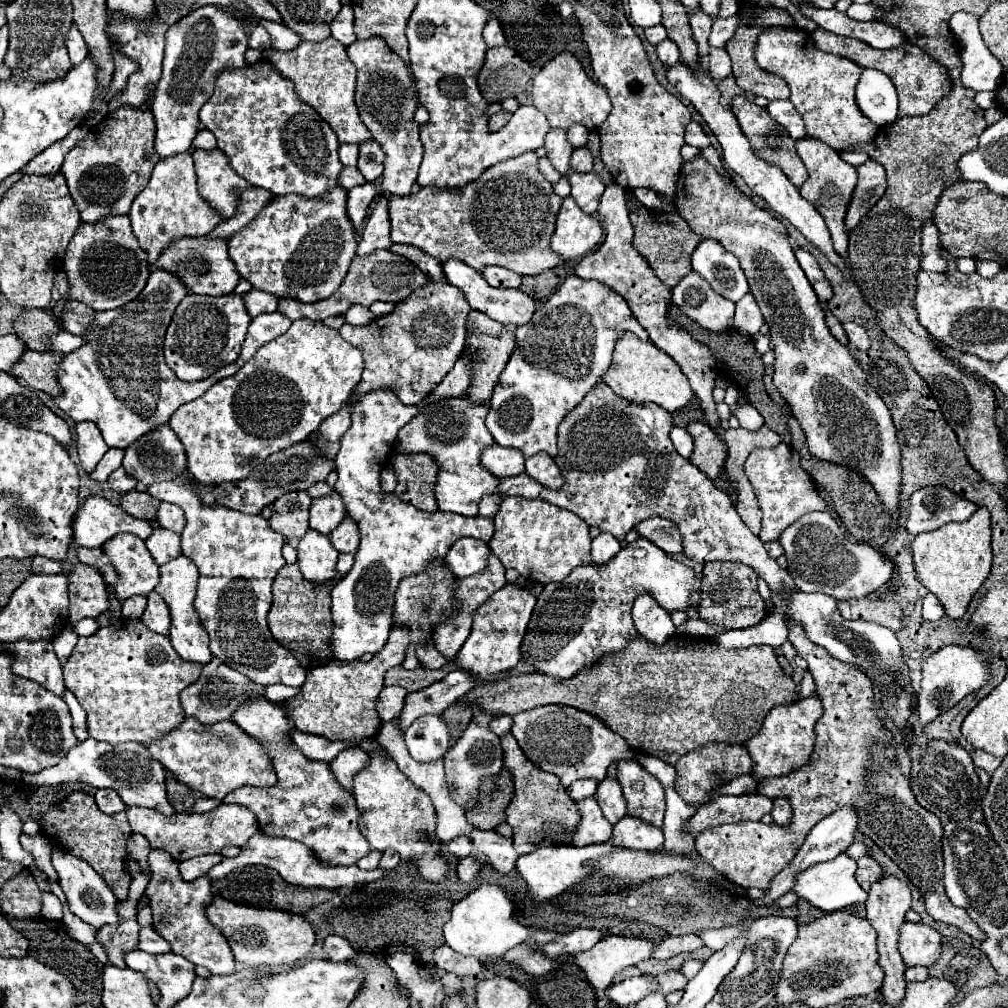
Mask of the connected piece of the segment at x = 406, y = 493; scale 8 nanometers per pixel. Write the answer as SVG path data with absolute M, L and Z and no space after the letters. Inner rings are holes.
M401 453L391 465L397 473L395 495L417 509L437 511L433 487L439 467L435 459L429 453Z

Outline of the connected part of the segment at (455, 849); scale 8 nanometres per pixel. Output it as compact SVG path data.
M457 837L447 847L449 847L451 855L455 855L457 859L463 859L463 857L469 857L475 853L475 849L473 849L471 841L467 841L467 837Z

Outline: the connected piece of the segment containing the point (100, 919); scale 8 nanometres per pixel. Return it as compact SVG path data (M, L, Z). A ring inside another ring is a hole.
M55 849L53 851L53 867L59 875L59 885L67 897L67 905L73 915L77 915L81 921L93 925L95 929L99 929L103 925L117 925L117 897L107 887L103 877L87 861L79 859L67 851Z

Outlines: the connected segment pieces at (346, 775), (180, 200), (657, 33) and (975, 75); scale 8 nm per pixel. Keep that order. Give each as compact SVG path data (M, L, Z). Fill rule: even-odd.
M349 747L345 751L341 751L331 763L331 771L335 775L335 779L339 781L339 785L343 785L347 791L353 791L353 777L365 769L369 763L369 755L359 749L359 747Z
M191 153L167 157L167 161L161 159L155 165L147 187L135 197L129 217L135 237L149 255L149 263L153 263L161 255L163 245L169 245L179 237L207 235L219 225L219 221L225 221L225 217L219 217L219 213L215 213L215 209L211 209L211 205L207 205L207 201L199 197Z
M655 25L655 27L647 27L645 29L645 37L651 45L657 45L661 43L663 39L667 39L667 33L665 33L665 27L663 25Z
M965 11L955 13L955 17L951 17L949 21L949 27L961 45L963 85L973 91L995 91L1001 83L1003 69L999 65L999 59L995 59L985 47L979 33L977 17Z

